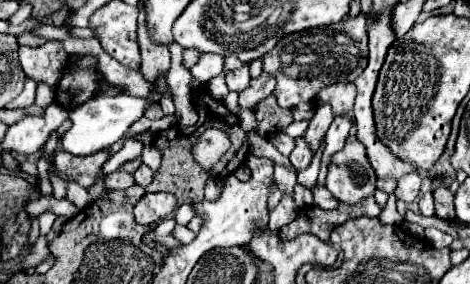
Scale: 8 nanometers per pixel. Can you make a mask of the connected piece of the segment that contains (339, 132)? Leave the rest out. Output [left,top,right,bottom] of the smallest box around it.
[318,116,356,184]

